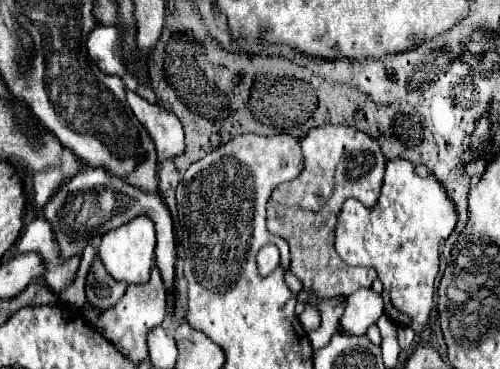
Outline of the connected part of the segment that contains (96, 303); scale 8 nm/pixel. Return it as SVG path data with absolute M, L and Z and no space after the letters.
M98 258L94 260L94 264L88 272L88 278L86 278L86 298L94 308L98 308L98 310L114 308L120 302L120 298L124 296L126 288L128 288L128 284L112 280L112 276L108 276L108 272L100 264L100 260Z

